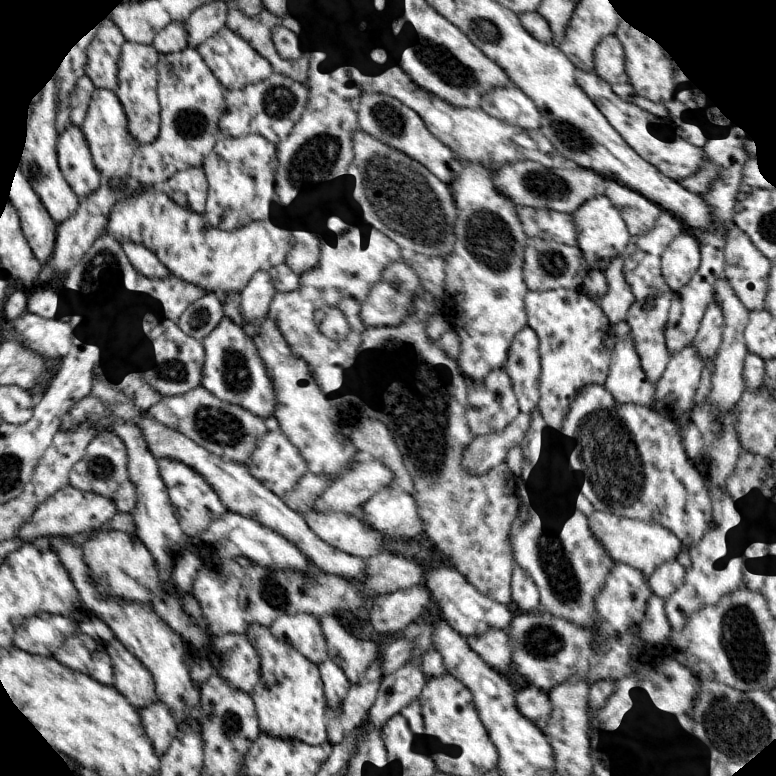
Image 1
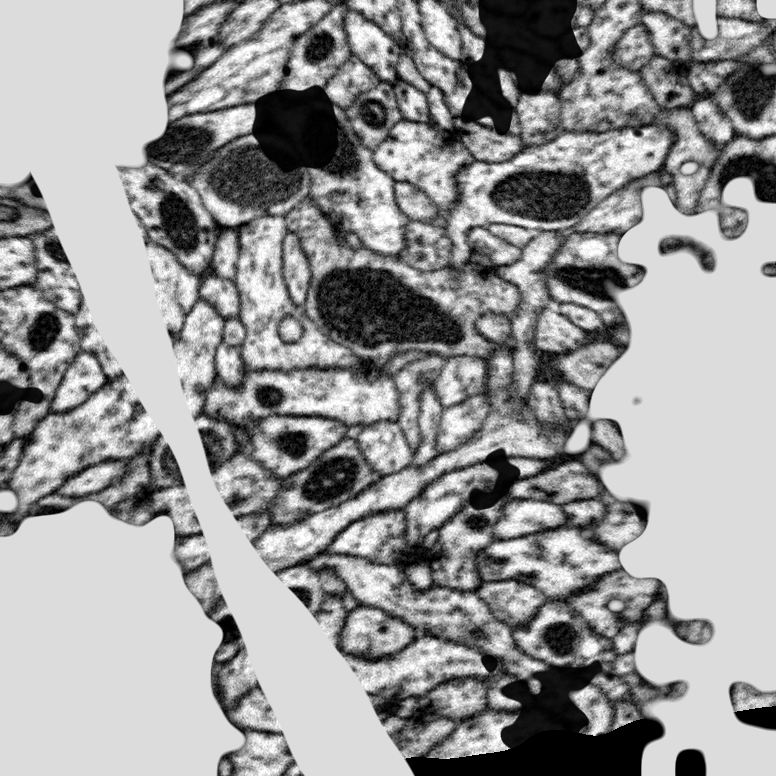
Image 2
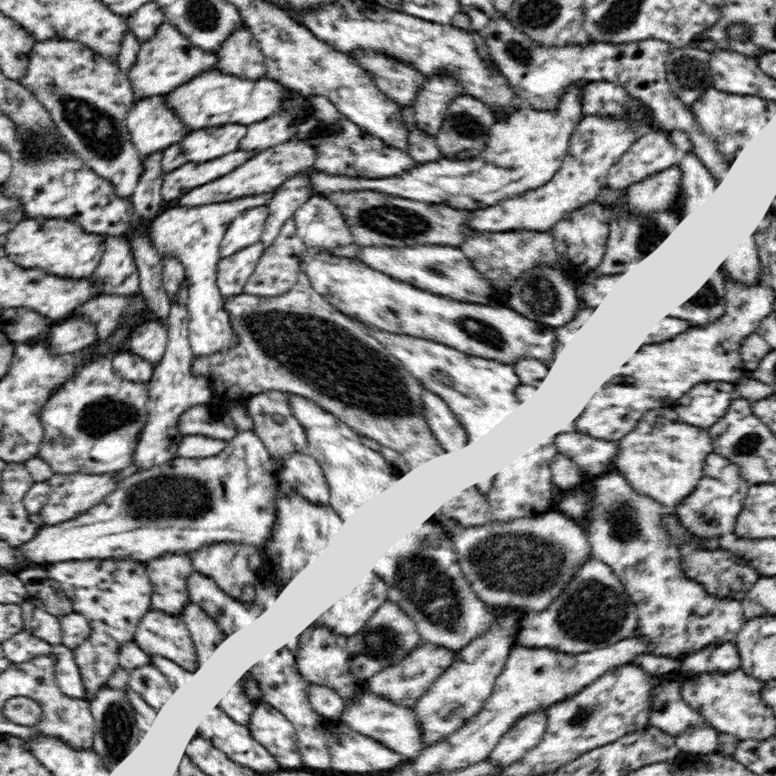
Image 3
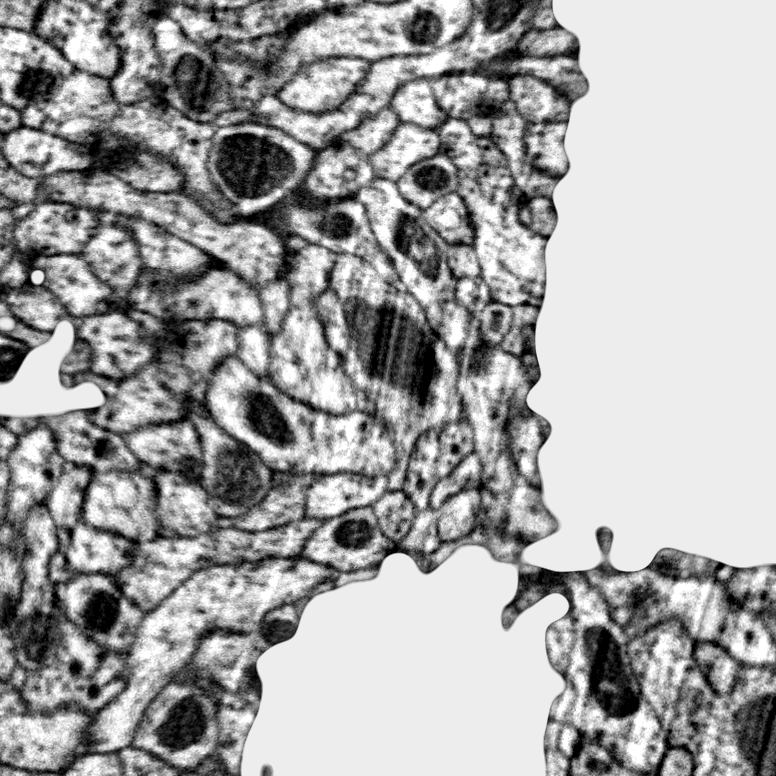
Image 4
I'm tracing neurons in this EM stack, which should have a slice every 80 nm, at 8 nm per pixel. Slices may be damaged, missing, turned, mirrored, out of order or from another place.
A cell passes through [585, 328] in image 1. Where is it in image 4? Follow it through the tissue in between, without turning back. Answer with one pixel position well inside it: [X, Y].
[448, 216]

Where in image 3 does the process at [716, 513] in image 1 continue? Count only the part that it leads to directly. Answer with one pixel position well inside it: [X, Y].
[10, 524]

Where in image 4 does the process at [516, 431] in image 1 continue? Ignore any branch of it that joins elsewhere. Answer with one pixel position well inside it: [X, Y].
[520, 267]

